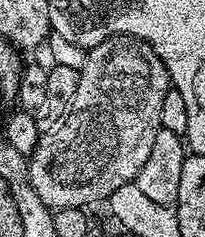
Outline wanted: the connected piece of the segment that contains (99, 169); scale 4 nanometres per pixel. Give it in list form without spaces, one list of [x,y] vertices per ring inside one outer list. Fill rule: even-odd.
[[[111,36],[102,41],[98,46],[87,49],[84,53],[84,64],[79,70],[78,91],[74,94],[72,108],[61,120],[55,121],[51,125],[53,128],[49,132],[41,131],[39,133],[36,148],[27,157],[28,184],[34,186],[34,194],[38,194],[38,198],[42,198],[45,206],[53,210],[57,208],[87,209],[89,207],[88,204],[96,204],[99,200],[100,203],[107,201],[108,197],[114,194],[114,190],[118,190],[118,186],[126,186],[135,181],[138,170],[142,170],[142,166],[146,163],[146,158],[150,158],[150,150],[154,146],[154,138],[158,138],[158,134],[160,133],[162,102],[166,99],[166,94],[170,87],[168,71],[162,62],[162,58],[158,58],[156,51],[146,41],[139,40],[136,36]]]

